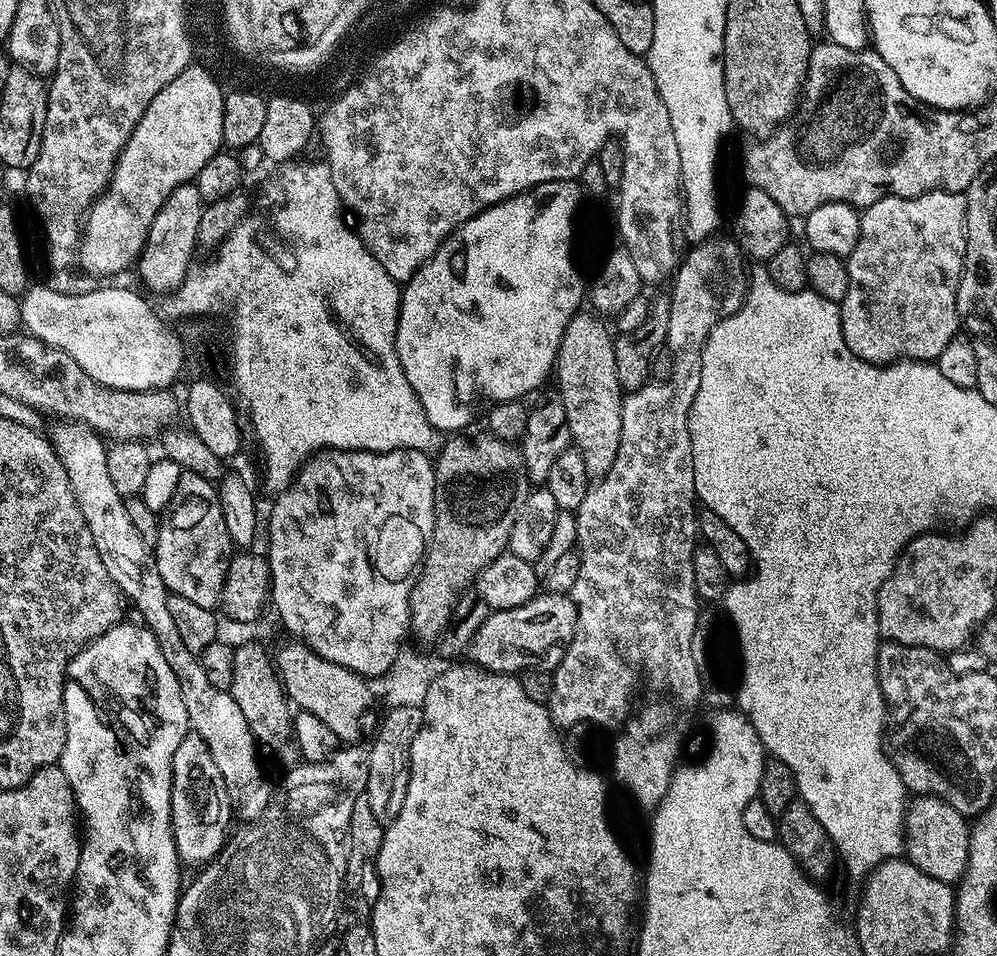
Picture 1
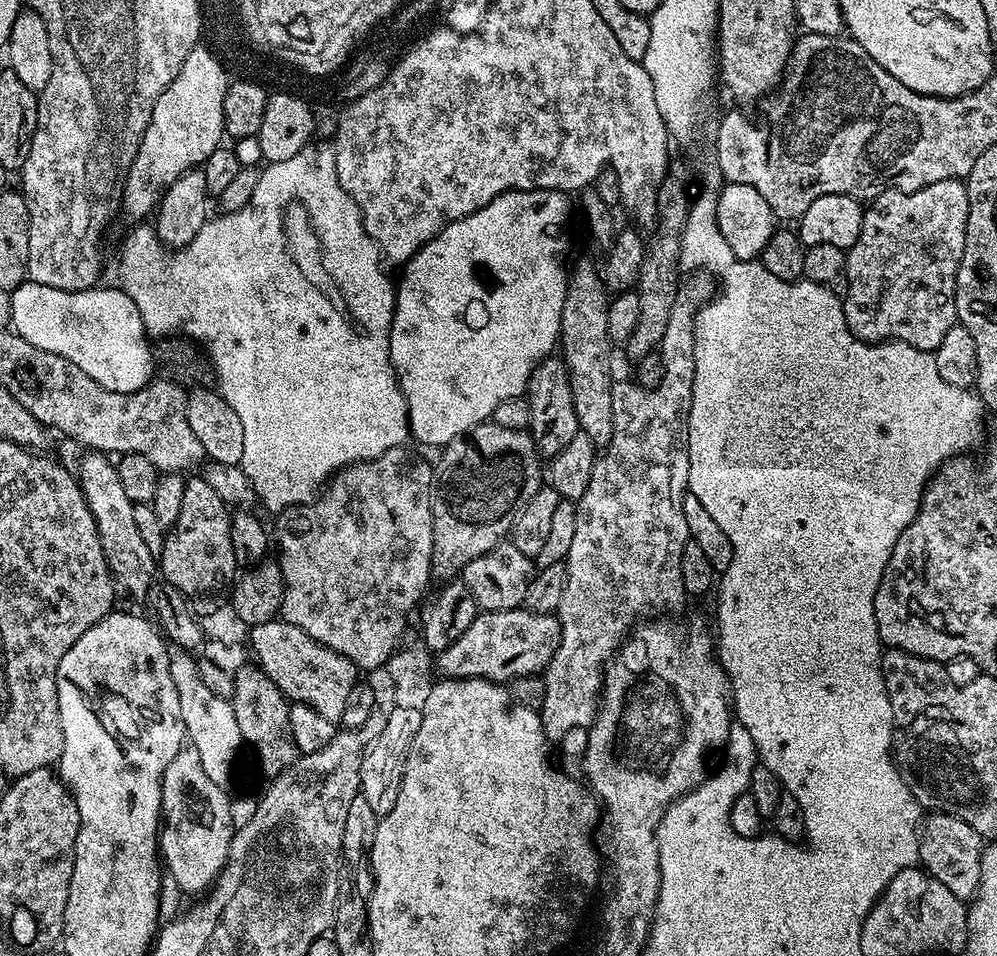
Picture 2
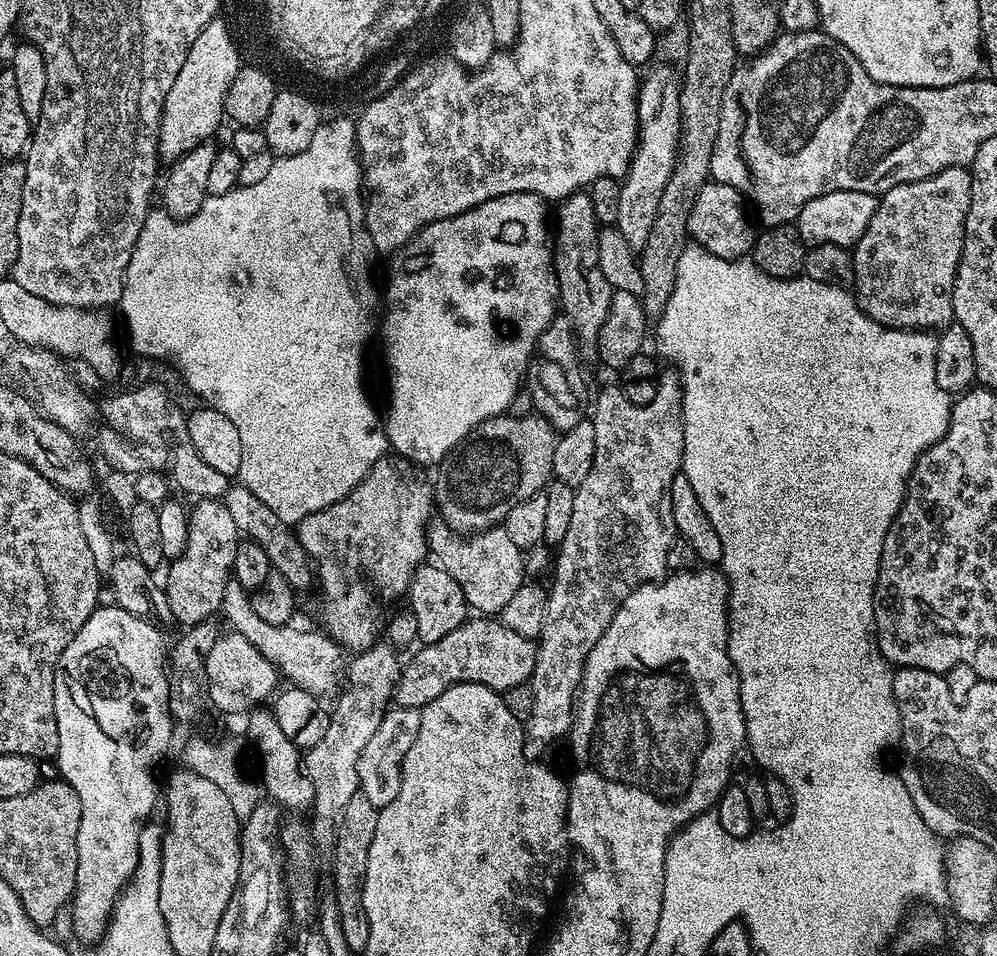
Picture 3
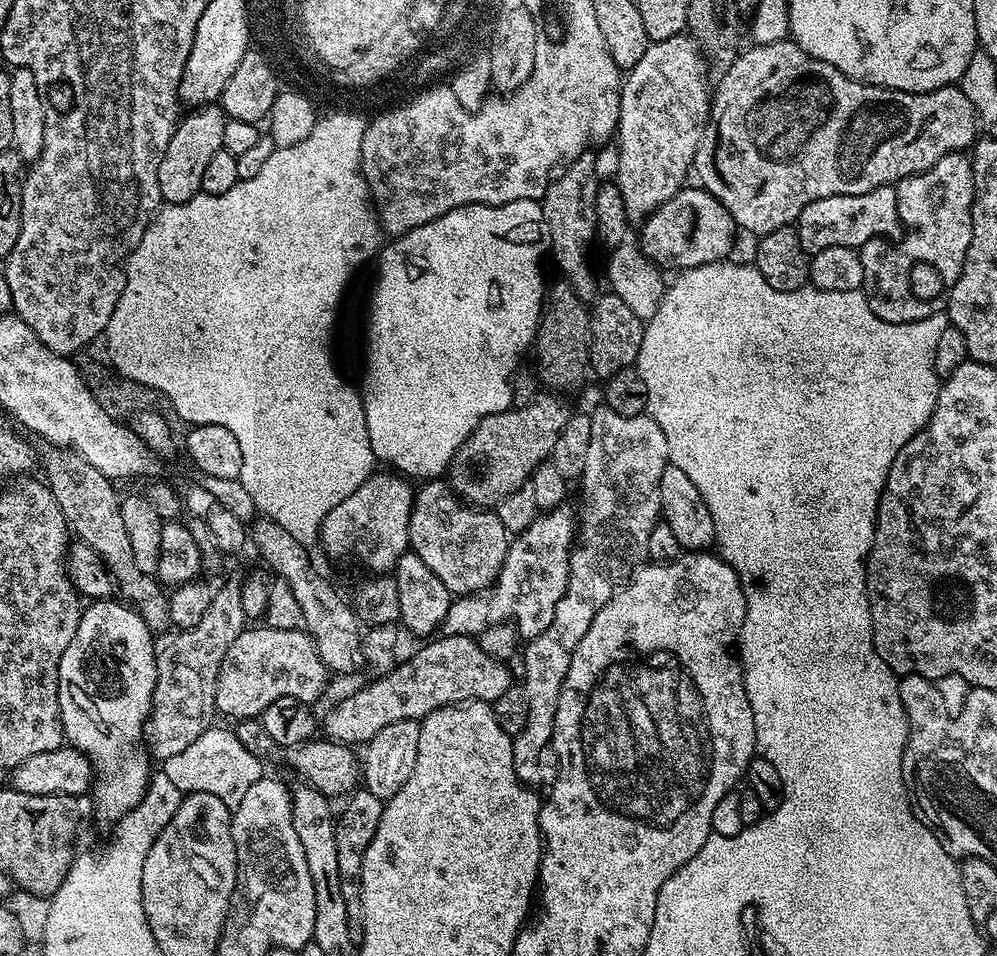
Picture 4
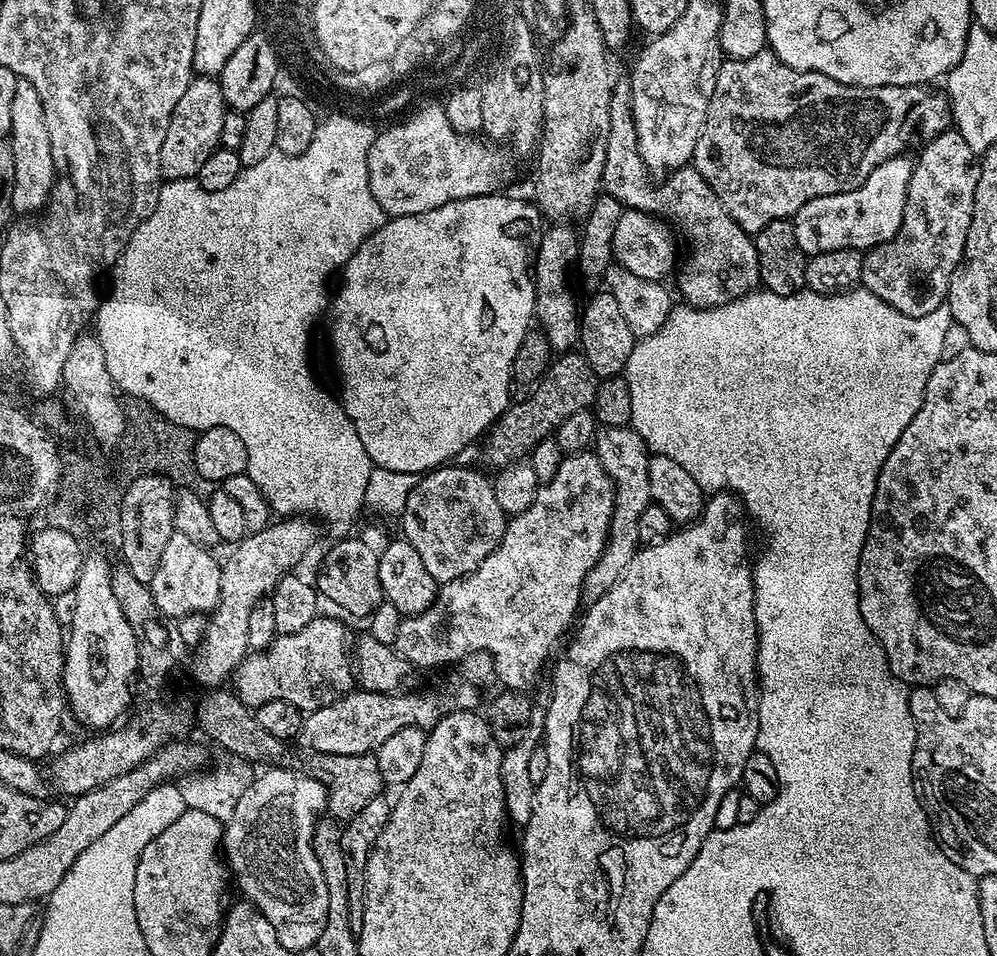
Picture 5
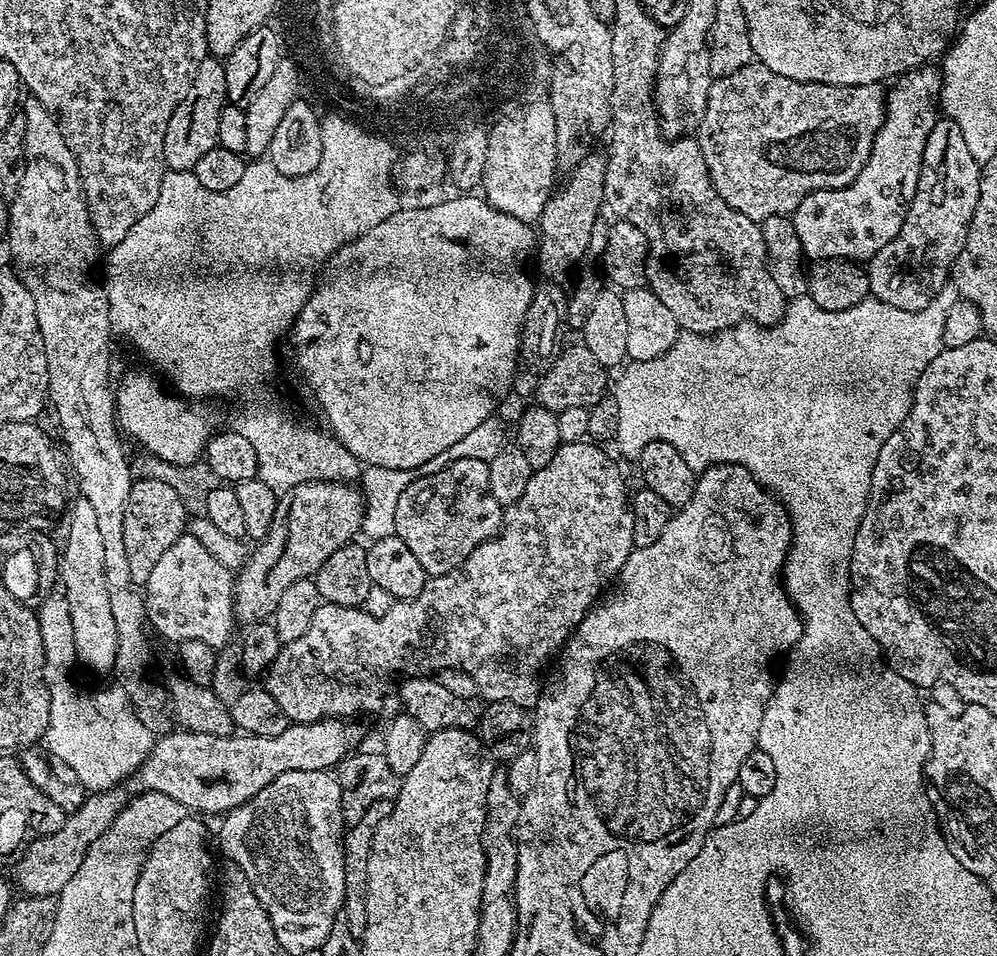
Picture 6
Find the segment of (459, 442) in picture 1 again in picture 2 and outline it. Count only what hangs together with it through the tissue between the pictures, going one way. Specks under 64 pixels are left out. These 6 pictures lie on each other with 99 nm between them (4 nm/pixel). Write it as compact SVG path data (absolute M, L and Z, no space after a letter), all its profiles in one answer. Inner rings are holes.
M485 422L474 426L464 435L454 438L450 443L443 445L440 461L434 464L434 483L432 486L432 574L433 577L440 582L448 582L453 578L459 577L463 573L464 568L474 562L474 558L482 558L482 554L486 554L490 550L494 550L494 546L498 546L511 533L512 524L516 520L516 516L526 506L526 502L530 502L530 498L542 486L542 457L536 444L532 441L532 433L528 430L506 430L506 426L498 426L491 422Z

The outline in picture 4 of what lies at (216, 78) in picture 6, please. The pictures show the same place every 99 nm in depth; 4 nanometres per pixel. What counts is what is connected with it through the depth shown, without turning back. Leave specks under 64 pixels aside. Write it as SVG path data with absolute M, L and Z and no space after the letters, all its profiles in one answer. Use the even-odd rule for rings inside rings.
M216 104L197 107L188 117L177 123L172 131L170 142L166 146L166 154L162 154L162 162L158 166L158 186L161 201L169 204L185 204L190 198L201 195L202 174L214 154L224 147L222 130L226 119L223 108Z

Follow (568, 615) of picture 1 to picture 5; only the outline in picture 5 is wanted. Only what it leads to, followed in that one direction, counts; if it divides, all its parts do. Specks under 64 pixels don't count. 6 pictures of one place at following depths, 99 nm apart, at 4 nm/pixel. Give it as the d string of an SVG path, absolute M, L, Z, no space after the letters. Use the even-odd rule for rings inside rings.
M465 682L458 683L456 689L449 696L435 696L432 692L408 692L401 690L399 692L366 692L363 690L353 690L330 702L330 706L322 706L318 710L305 715L300 734L299 743L305 744L308 752L321 752L322 754L372 754L377 748L394 734L394 730L402 730L406 726L414 726L430 730L436 724L441 716L453 710L476 710L481 707L480 694L481 689L473 684Z

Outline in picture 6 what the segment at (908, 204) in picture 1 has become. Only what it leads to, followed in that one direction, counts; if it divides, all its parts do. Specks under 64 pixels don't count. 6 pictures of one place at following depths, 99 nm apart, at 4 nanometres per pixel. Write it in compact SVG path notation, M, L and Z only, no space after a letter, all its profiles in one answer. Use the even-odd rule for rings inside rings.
M947 118L937 119L934 130L930 130L930 138L926 138L926 150L922 150L918 186L902 222L902 230L898 230L896 237L886 242L886 246L882 246L882 250L867 261L868 290L875 299L898 306L898 310L922 310L922 306L930 306L930 298L934 298L934 294L949 283L954 262L958 254L962 254L962 246L966 242L974 206L978 206L981 167L970 155L958 122Z

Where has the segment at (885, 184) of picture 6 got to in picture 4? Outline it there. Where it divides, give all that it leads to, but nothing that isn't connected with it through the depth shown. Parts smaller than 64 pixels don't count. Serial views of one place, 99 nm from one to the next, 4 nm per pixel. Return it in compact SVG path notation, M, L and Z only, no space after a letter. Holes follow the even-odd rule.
M889 186L875 188L866 194L857 196L831 196L818 202L810 202L794 225L800 245L811 254L826 250L826 246L846 246L857 250L867 242L875 240L881 234L888 234L892 227L897 227L896 189Z

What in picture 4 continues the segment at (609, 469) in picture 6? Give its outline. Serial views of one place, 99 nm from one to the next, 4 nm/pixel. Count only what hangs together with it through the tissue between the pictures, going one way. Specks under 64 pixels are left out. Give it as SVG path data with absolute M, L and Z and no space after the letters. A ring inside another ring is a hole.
M565 502L549 512L540 512L525 532L509 543L506 562L502 562L502 570L487 592L453 599L442 625L443 635L475 637L494 624L511 622L529 641L550 626L554 610L562 594L566 594L568 559L578 536L578 520L570 504Z

